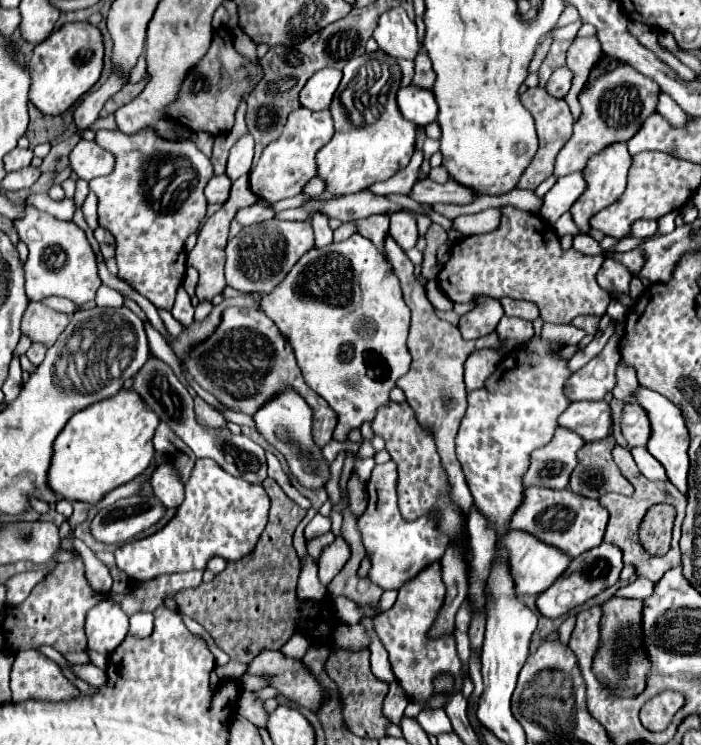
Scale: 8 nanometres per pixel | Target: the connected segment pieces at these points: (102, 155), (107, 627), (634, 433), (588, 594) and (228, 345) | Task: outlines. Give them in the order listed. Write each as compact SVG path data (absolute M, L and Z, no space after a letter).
M80 139L76 147L70 151L70 167L78 177L90 181L102 175L108 175L114 169L112 153L100 149L96 141Z
M100 601L100 605L92 607L86 617L86 637L88 649L110 655L126 637L128 617L122 613L114 601Z
M626 403L624 405L620 427L622 427L622 435L626 437L630 447L646 445L648 433L650 433L648 415L644 413L644 409L640 409L640 405L636 405L636 403Z
M602 543L590 551L584 551L582 555L574 557L572 563L568 565L568 569L554 581L552 587L548 587L546 591L542 591L536 597L536 607L538 611L548 617L548 619L556 619L562 617L564 613L572 611L574 607L584 605L588 599L596 597L598 593L602 593L604 589L612 587L618 581L618 575L622 571L622 553L616 545L610 543Z
M228 307L222 313L216 331L190 349L188 357L184 359L184 365L188 373L196 379L196 383L208 393L212 393L224 407L246 415L254 415L284 389L294 389L312 409L314 443L318 447L324 447L332 439L332 433L338 423L336 413L318 393L308 389L294 359L290 343L284 339L272 319L268 319L266 313L260 309Z

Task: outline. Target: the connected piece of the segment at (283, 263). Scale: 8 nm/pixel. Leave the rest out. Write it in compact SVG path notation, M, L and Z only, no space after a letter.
M268 219L244 227L226 245L226 283L238 291L270 293L298 263L298 259L314 245L310 221L280 221Z

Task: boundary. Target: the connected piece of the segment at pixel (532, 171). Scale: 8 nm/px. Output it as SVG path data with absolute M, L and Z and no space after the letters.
M544 87L526 89L526 91L520 95L520 101L522 101L522 105L532 113L532 117L534 117L534 121L536 121L536 131L538 131L540 147L538 147L532 163L528 165L528 169L526 169L520 177L518 184L526 184L526 188L536 188L542 181L554 173L556 155L558 155L560 149L564 147L564 143L570 139L574 119L572 119L572 113L570 113L570 107L566 105L566 101L548 95L548 91L546 91Z

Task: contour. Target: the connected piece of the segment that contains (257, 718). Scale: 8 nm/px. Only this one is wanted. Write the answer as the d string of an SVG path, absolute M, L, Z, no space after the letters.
M240 689L240 697L238 697L238 713L242 717L246 717L248 721L252 721L254 725L258 727L264 727L264 721L266 721L266 711L262 707L262 701L256 699L252 695L252 691L246 691L246 689Z

